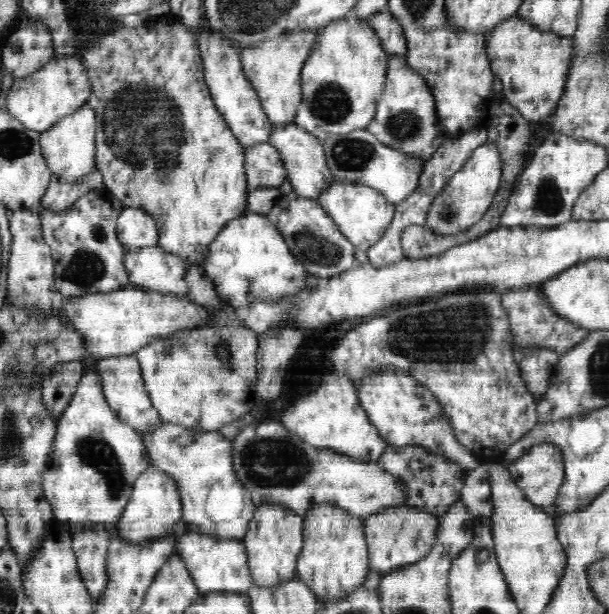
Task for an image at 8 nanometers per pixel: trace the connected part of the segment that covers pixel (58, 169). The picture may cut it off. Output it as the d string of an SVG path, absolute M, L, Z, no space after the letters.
M88 103L82 105L78 110L74 110L66 117L60 118L51 125L50 128L41 132L40 142L41 151L45 156L46 162L49 165L51 175L59 176L58 179L62 182L67 182L67 184L77 186L80 184L88 174L90 174L94 168L96 168L96 147L95 147L95 120L97 119L97 114Z

